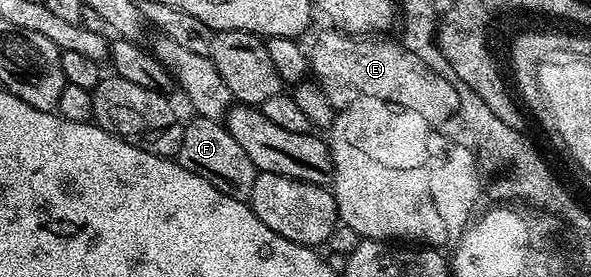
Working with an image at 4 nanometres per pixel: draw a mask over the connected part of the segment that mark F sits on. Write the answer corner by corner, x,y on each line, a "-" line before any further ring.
197,116
191,117
191,122
185,123
180,140
180,148
176,155
176,160
188,172
196,176
204,176
212,188
220,188
224,196
232,196
243,200
249,199
252,192
252,184
256,176
260,173
248,160
248,155
244,153
244,148
232,140
232,136
226,131
225,125
221,121
213,122
207,118

